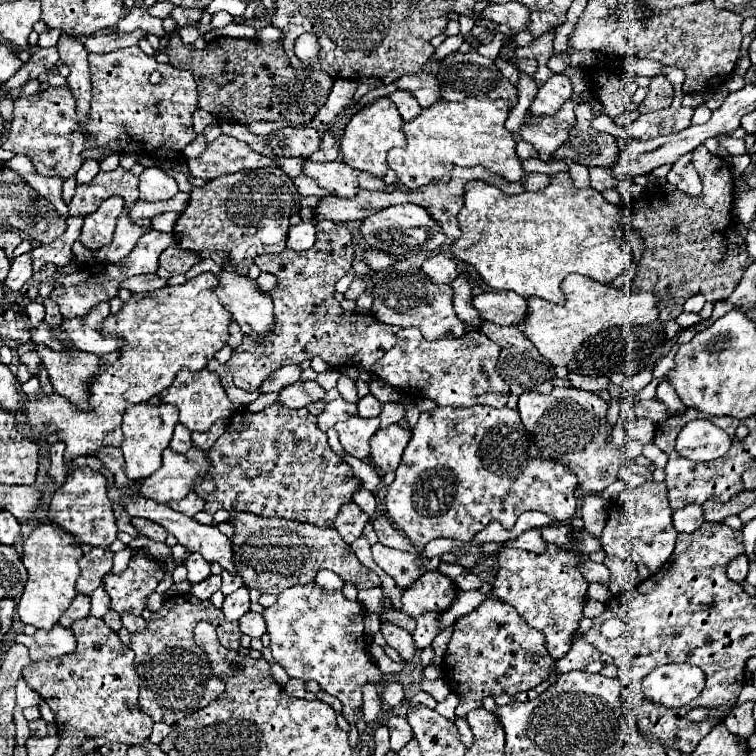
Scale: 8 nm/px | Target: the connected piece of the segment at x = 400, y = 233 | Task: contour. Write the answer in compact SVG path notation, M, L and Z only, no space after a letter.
M416 204L388 206L388 208L374 212L370 218L362 220L360 234L370 248L392 254L396 260L404 258L408 252L410 254L420 254L420 252L430 254L430 252L438 250L446 240L446 234L442 232L440 224L428 214L426 208L416 206Z

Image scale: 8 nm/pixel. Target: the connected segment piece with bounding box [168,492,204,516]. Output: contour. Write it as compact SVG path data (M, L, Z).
M190 492L186 498L182 498L178 502L168 502L168 506L172 510L178 510L178 512L186 514L186 516L194 516L196 512L200 512L204 508L204 500L196 492Z

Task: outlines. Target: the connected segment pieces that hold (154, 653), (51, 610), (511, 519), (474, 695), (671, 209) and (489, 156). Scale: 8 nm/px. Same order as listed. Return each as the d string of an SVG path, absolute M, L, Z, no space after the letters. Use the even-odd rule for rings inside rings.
M172 594L172 596L168 596L164 600L164 606L156 614L152 614L150 622L146 624L146 630L138 632L138 634L132 634L132 638L130 638L128 646L136 654L134 668L136 668L136 674L140 678L140 700L138 702L140 702L140 708L154 722L164 722L164 724L172 726L176 720L192 714L194 710L200 710L200 708L208 706L212 700L216 700L224 692L224 680L220 680L212 672L210 662L204 660L204 652L198 650L196 644L194 644L194 640L192 640L192 630L194 630L194 626L200 620L206 620L206 622L214 624L214 628L218 630L218 638L220 638L222 646L232 648L232 650L240 648L240 636L242 636L242 632L238 628L238 622L226 622L222 610L214 608L210 600L198 600L192 594Z
M44 524L38 526L26 540L22 562L28 570L28 582L24 594L18 602L18 616L25 625L32 625L36 629L50 630L54 622L66 612L76 596L76 580L78 580L78 560L82 558L82 550L76 544L76 538L60 526Z
M470 406L470 408L434 408L434 410L428 410L428 412L422 412L420 414L420 420L418 424L412 428L412 438L402 454L402 462L396 470L396 478L394 482L388 486L388 494L386 494L386 510L388 510L388 516L400 526L400 530L418 546L418 548L424 548L430 540L434 538L456 538L456 540L462 540L462 542L470 542L474 538L476 532L484 530L490 522L500 522L506 530L510 530L518 516L526 510L540 510L540 512L546 512L550 516L554 516L558 522L564 522L564 520L570 520L574 516L574 510L576 510L576 498L574 498L574 490L578 486L578 480L576 476L562 464L556 464L552 460L544 460L540 456L540 452L536 450L530 434L524 430L522 422L520 422L520 416L516 410L510 410L510 408L490 408L490 406Z
M488 598L476 610L464 614L454 622L454 632L442 662L442 678L460 696L456 716L466 716L480 706L484 696L518 694L536 688L550 674L554 658L544 646L544 636L530 628L514 606Z
M700 144L692 150L692 166L704 184L702 202L694 202L678 192L676 196L640 198L622 208L620 224L634 228L644 242L644 252L638 262L636 276L630 282L630 290L656 290L660 296L658 310L662 322L676 318L682 312L684 302L696 292L706 294L720 288L728 292L734 290L744 274L742 266L748 260L744 238L736 236L734 228L734 182L728 162L710 154L704 144Z
M466 98L462 102L436 102L430 108L424 108L418 120L408 122L402 126L402 132L406 136L404 148L392 148L388 152L388 166L396 172L398 180L408 188L418 188L432 180L442 180L450 176L450 170L454 164L458 166L486 166L490 172L516 182L524 176L524 168L520 158L516 156L516 142L512 132L506 130L504 122L508 118L512 104L506 100L478 100L478 98Z

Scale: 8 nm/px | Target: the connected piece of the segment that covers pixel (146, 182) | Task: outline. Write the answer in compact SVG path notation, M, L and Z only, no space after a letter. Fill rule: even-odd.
M146 168L140 174L140 198L158 202L168 200L178 192L178 184L162 168Z

